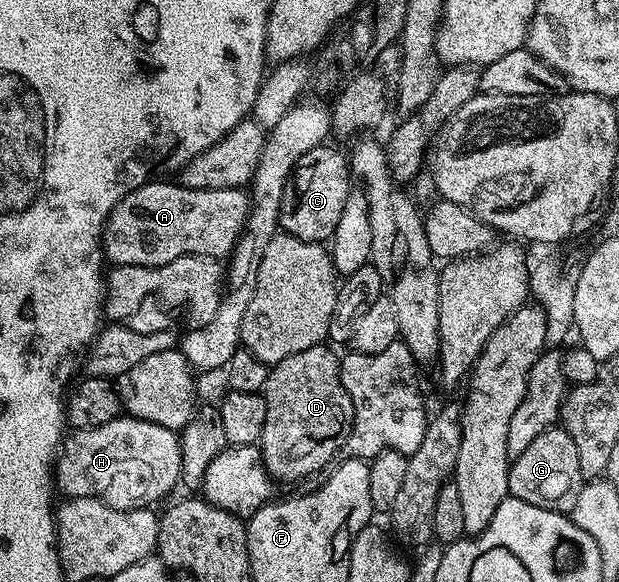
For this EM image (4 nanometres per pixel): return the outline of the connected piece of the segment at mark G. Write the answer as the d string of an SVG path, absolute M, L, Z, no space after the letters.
M564 427L549 428L543 434L539 434L539 438L535 438L535 442L531 442L527 450L523 450L523 454L512 457L509 465L509 495L523 502L531 502L531 506L539 506L552 512L572 513L575 498L583 483L581 464L583 464L583 457L579 454L575 442L565 433Z

